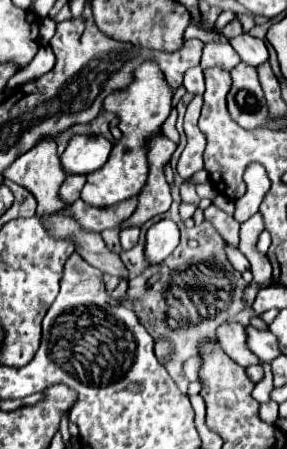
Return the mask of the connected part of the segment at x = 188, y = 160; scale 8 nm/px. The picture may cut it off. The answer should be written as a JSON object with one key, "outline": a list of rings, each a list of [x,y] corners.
{"outline":[[[197,94],[192,98],[192,102],[188,104],[186,116],[184,116],[184,132],[186,132],[186,148],[178,160],[178,174],[182,178],[190,178],[194,172],[198,172],[204,166],[202,154],[204,154],[204,146],[206,140],[202,138],[202,132],[198,130],[198,116],[200,116],[200,108],[202,108],[203,95]]]}

